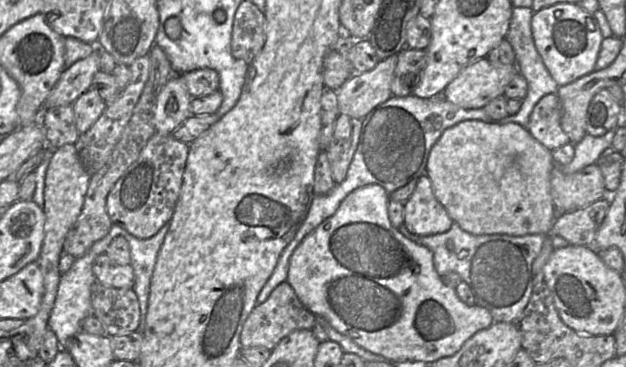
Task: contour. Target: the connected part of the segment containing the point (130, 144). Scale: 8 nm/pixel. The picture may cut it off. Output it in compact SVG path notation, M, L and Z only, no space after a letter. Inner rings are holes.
M155 44L149 52L149 58L149 77L133 109L132 116L107 162L99 171L91 175L82 211L65 238L63 253L69 254L75 259L85 255L95 242L101 240L109 233L113 223L106 210L108 194L128 167L136 161L143 147L156 132L153 123L155 101L166 82L173 75L173 70L166 53Z

